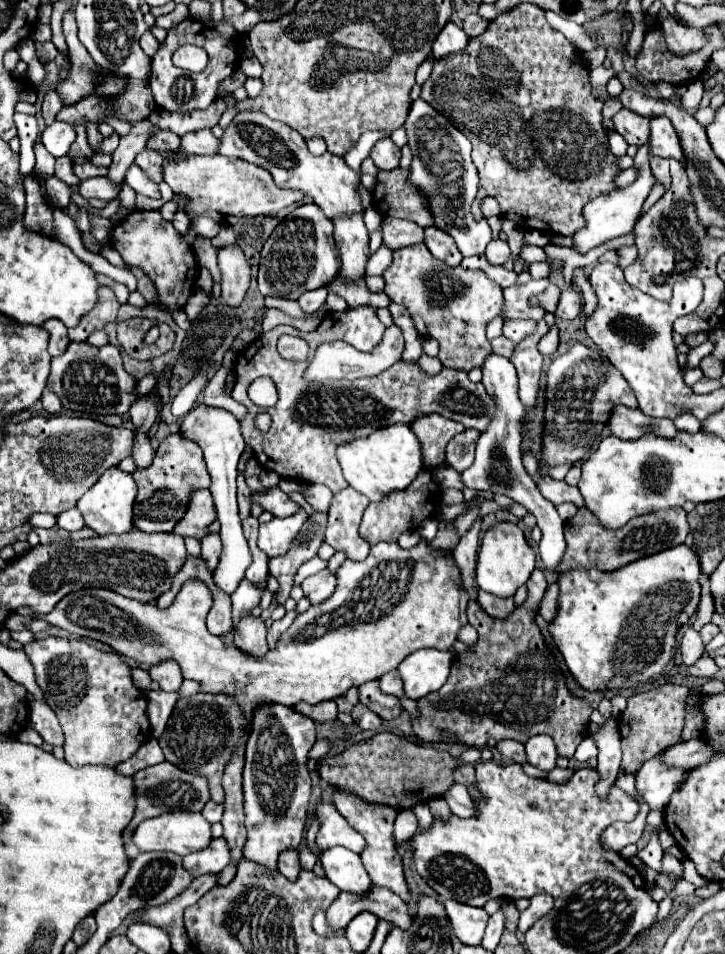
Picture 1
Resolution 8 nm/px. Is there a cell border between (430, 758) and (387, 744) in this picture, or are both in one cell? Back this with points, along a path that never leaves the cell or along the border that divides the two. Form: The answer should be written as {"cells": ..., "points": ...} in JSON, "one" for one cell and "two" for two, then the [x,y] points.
{"cells":"one","points":[[404,751]]}

